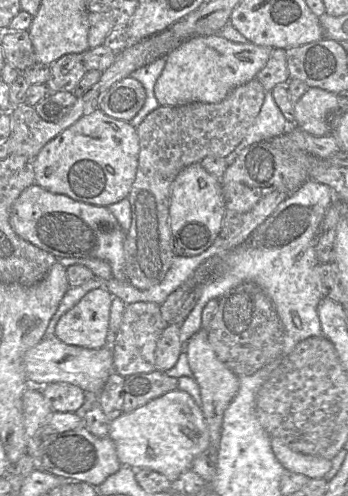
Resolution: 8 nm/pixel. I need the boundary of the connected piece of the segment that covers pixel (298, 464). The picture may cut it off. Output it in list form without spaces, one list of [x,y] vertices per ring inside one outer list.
[[[271,437],[270,441],[275,457],[291,472],[303,474],[310,479],[318,479],[324,478],[331,469],[330,459],[296,452],[277,437]]]

